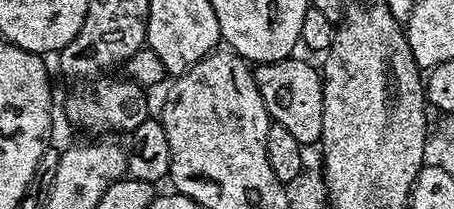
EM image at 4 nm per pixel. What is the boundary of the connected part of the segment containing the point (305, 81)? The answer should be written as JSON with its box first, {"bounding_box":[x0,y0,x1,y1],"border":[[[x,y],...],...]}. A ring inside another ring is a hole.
{"bounding_box":[255,56,324,144],"border":[[[299,56],[283,58],[277,62],[262,62],[255,67],[258,92],[268,109],[269,119],[275,125],[287,128],[301,144],[319,142],[322,132],[322,108],[324,107],[324,80],[316,70]]]}

